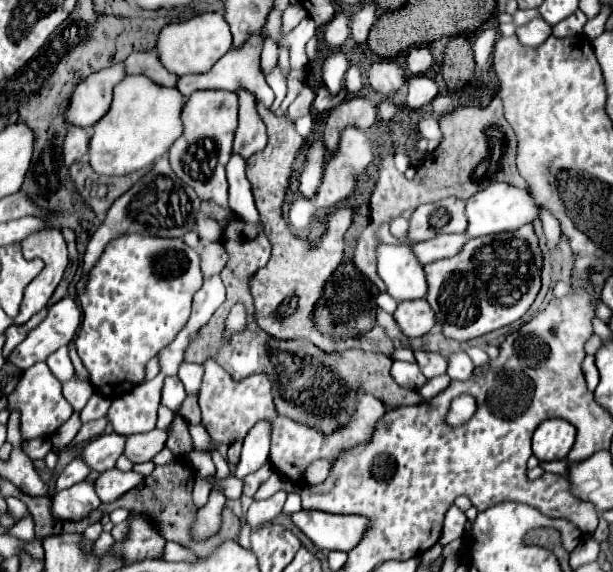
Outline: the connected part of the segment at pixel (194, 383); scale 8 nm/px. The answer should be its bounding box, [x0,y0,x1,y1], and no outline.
[179,363,205,397]

